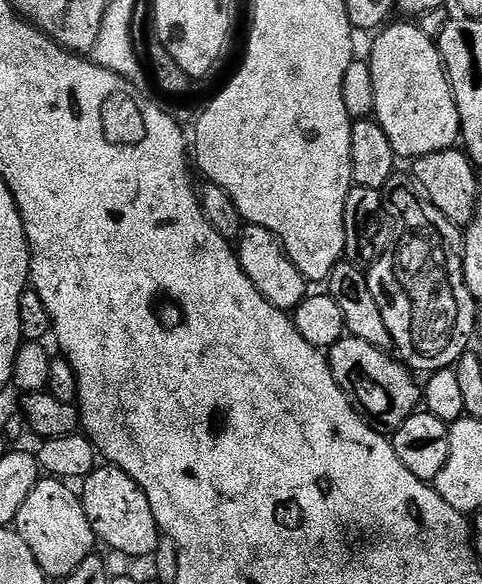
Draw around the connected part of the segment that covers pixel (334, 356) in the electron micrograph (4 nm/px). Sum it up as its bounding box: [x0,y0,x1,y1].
[328,337,420,436]

